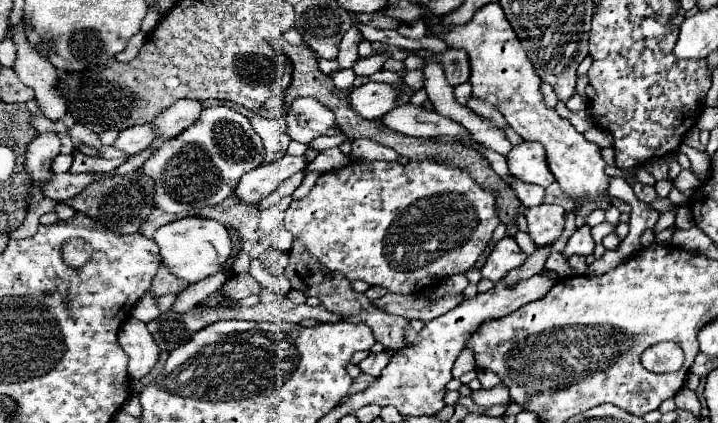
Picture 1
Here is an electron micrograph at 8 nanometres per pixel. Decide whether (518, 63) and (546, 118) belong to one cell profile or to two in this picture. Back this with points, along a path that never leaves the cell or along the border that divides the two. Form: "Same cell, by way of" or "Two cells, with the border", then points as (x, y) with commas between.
Same cell, by way of (525, 67)

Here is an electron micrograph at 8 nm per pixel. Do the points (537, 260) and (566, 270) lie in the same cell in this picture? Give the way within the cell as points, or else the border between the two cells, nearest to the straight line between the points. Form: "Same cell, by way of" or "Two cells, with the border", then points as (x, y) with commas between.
Two cells, with the border (546, 271), (546, 260), (548, 260), (548, 257), (553, 251)

